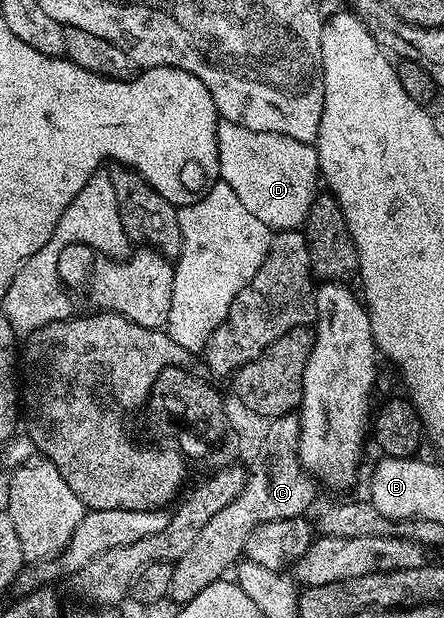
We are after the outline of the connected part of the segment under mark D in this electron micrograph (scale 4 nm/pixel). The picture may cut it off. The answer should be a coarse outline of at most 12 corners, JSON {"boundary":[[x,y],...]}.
{"boundary":[[216,123],[220,178],[273,232],[303,227],[315,145]]}

